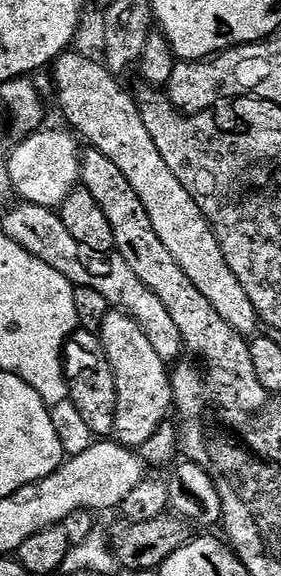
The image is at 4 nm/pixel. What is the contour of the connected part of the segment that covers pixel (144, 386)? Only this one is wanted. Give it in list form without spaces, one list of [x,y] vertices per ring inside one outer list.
[[[108,310],[105,321],[97,333],[101,351],[107,354],[106,366],[115,375],[117,389],[117,409],[115,410],[114,438],[123,447],[141,449],[159,427],[164,426],[163,419],[173,407],[171,393],[171,377],[168,364],[161,357],[157,357],[149,337],[141,329],[135,319],[131,319],[124,311]]]

